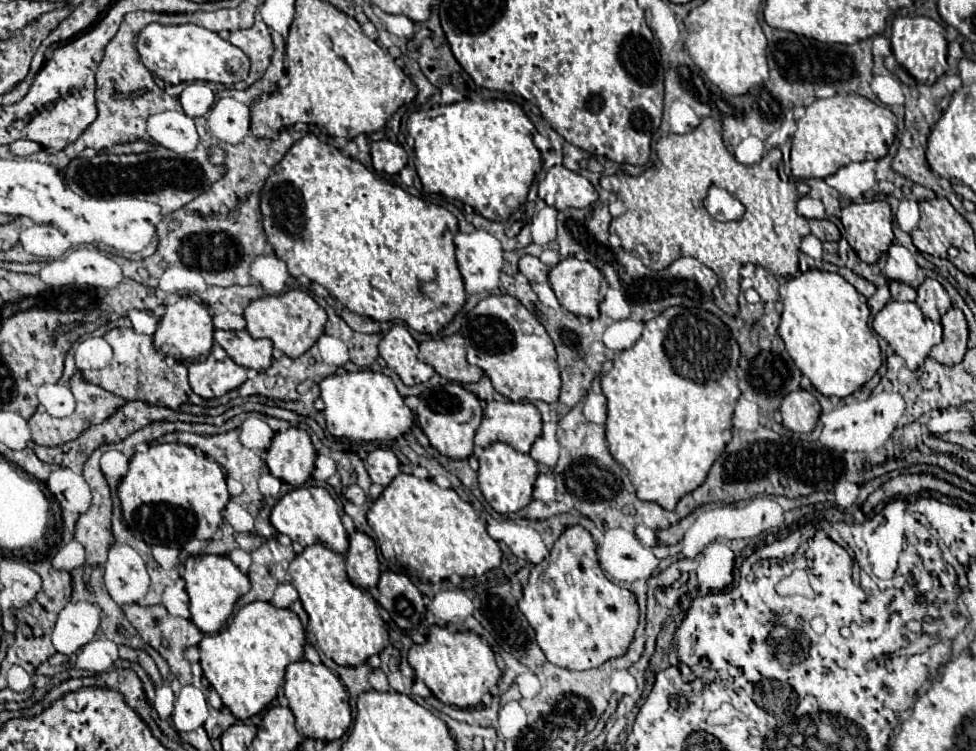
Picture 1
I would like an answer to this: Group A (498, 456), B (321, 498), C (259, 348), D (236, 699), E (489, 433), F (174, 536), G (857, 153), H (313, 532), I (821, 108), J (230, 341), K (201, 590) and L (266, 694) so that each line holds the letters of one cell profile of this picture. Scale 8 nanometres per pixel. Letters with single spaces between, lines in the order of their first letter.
A
B H
C J
D L
E
F
G I
K

